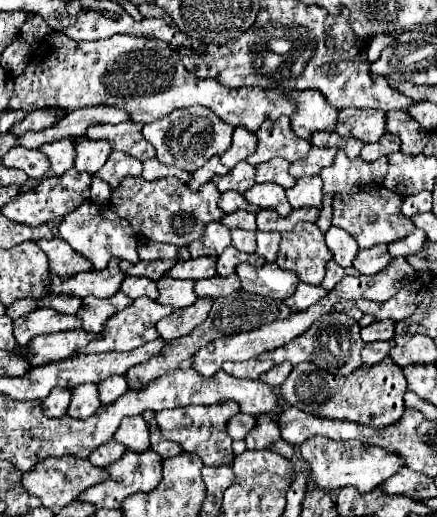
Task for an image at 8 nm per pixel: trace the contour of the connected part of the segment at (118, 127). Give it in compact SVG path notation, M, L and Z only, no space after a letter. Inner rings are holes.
M120 122L120 124L94 124L86 132L92 140L108 140L112 150L126 152L140 162L152 158L156 152L152 150L152 144L144 140L142 136L142 124L136 122Z

